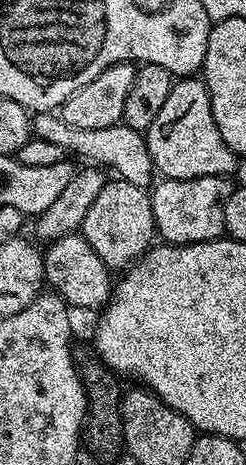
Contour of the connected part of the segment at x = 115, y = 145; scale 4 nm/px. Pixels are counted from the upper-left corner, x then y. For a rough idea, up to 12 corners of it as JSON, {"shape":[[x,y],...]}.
{"shape":[[54,110],[33,135],[80,155],[134,187],[150,188],[155,162],[144,132],[122,121],[81,129]]}

